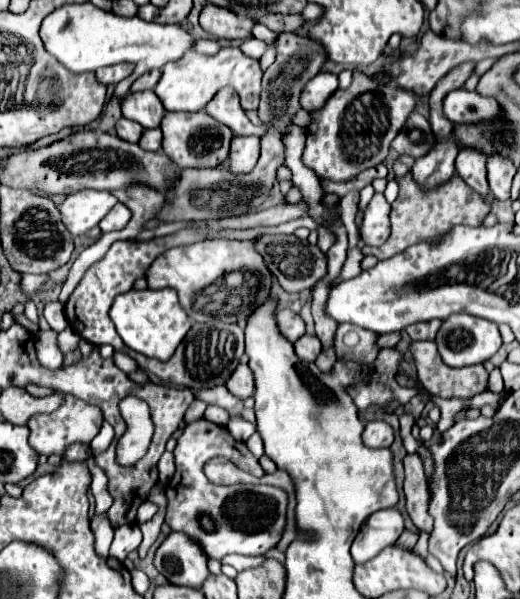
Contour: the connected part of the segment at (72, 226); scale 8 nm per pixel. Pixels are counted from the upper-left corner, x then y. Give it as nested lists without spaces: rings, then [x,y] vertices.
[[[78,190],[64,200],[64,204],[60,206],[60,212],[66,228],[74,236],[80,236],[80,234],[86,234],[90,228],[98,226],[98,222],[114,206],[116,206],[116,196],[112,192]]]

